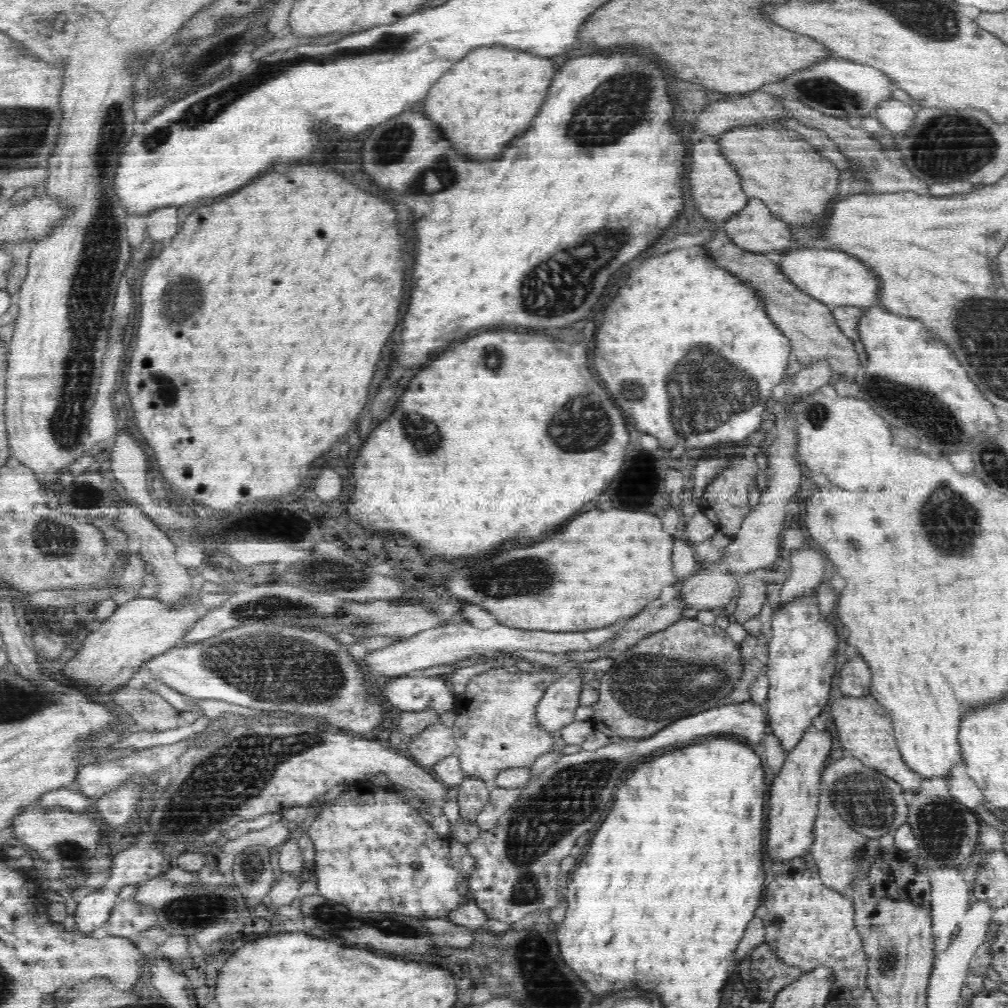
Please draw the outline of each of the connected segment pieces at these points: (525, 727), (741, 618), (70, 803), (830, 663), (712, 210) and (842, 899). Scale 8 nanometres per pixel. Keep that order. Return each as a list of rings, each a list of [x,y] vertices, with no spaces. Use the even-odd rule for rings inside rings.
[[[504,666],[491,668],[470,678],[463,692],[464,698],[459,699],[466,706],[466,718],[480,718],[480,720],[468,722],[468,728],[478,728],[478,730],[468,730],[466,734],[453,734],[462,772],[466,777],[478,777],[485,781],[493,780],[501,770],[530,767],[541,754],[550,751],[554,738],[550,731],[542,728],[537,721],[537,704],[545,690],[553,683],[552,680],[556,680],[552,670],[548,674],[546,672],[534,672],[534,674],[514,672],[512,674]]]
[[[761,572],[745,573],[739,578],[740,592],[731,619],[740,624],[760,614],[763,602],[767,599],[765,581]]]
[[[64,787],[46,791],[35,805],[40,806],[44,811],[60,807],[72,813],[95,814],[96,804],[96,800],[84,796],[78,790]]]
[[[816,594],[812,596],[803,596],[777,607],[774,611],[771,629],[773,637],[769,640],[768,660],[766,673],[770,686],[767,694],[767,714],[769,715],[769,730],[772,731],[775,738],[780,739],[783,750],[788,752],[794,750],[798,745],[799,739],[806,734],[806,729],[813,724],[816,715],[820,714],[825,706],[830,702],[828,694],[833,688],[834,654],[838,648],[838,638],[836,630],[830,622],[822,618],[822,613],[818,610],[819,598]]]
[[[707,136],[691,146],[688,182],[692,200],[699,204],[702,217],[716,225],[723,224],[733,214],[740,212],[749,201],[742,190],[740,173],[722,154],[721,147],[712,136]]]
[[[811,853],[798,855],[784,862],[782,872],[768,884],[764,894],[766,904],[766,940],[769,947],[784,963],[802,969],[802,974],[811,971],[819,964],[828,964],[836,975],[830,999],[853,999],[861,996],[867,989],[867,956],[863,947],[861,934],[857,931],[853,901],[846,898],[846,893],[830,890],[819,877],[819,868]]]

